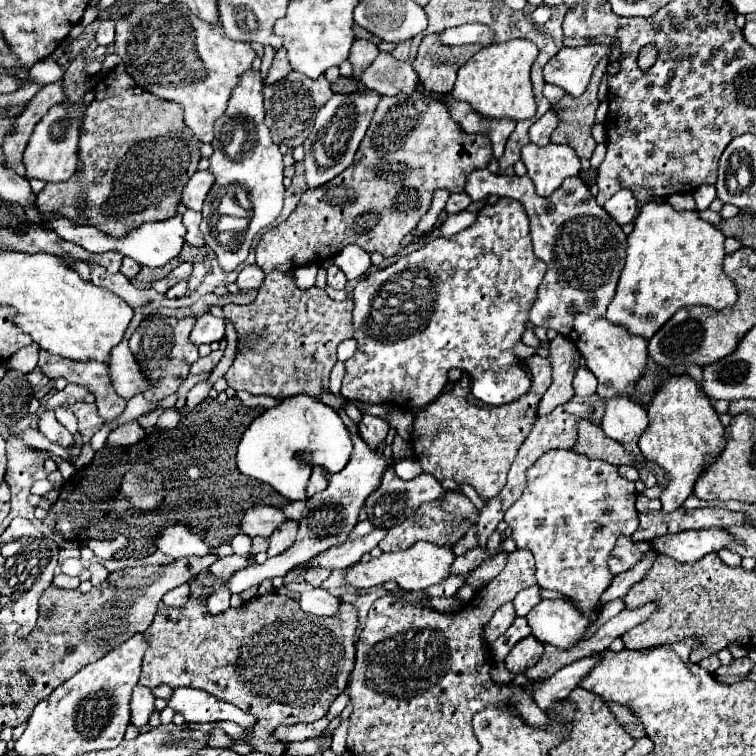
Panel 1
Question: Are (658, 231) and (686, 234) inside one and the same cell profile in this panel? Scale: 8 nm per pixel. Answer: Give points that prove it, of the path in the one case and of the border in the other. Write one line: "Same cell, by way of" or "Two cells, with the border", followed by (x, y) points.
Same cell, by way of (672, 235)

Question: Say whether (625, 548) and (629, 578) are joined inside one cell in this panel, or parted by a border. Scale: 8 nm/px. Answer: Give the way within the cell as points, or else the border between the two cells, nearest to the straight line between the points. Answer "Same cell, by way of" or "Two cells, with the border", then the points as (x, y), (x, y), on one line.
Two cells, with the border (614, 575), (619, 575), (632, 569), (652, 549)

